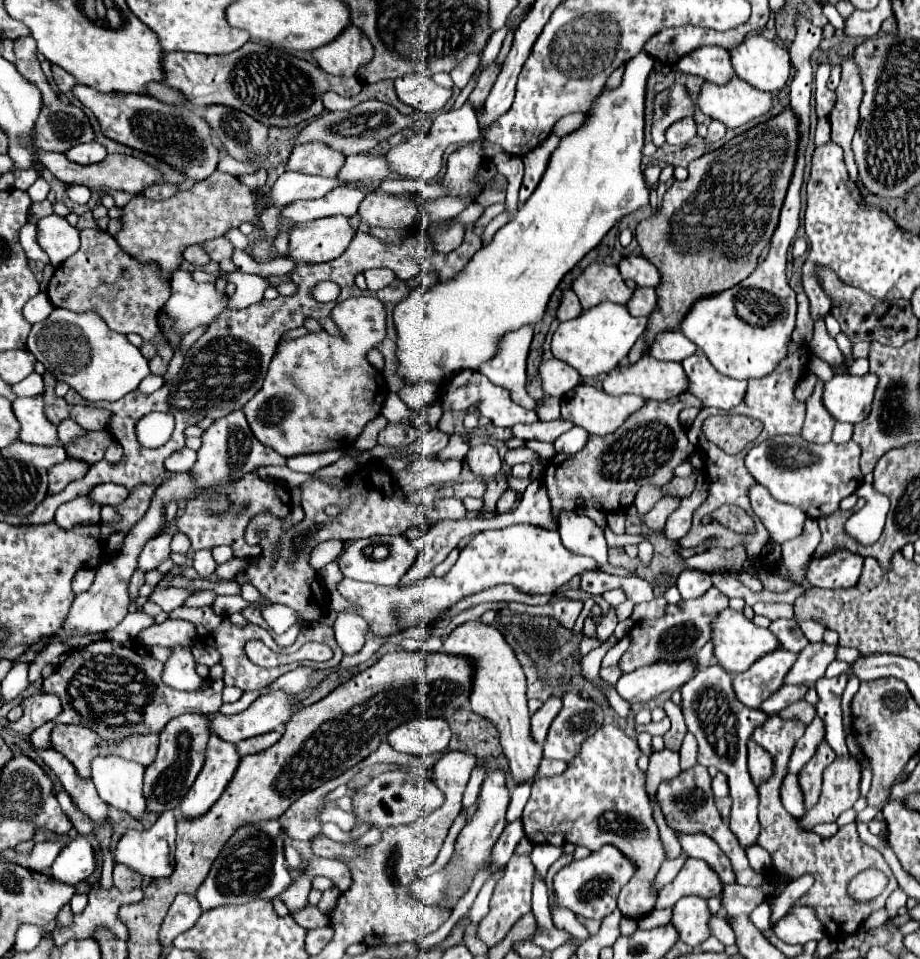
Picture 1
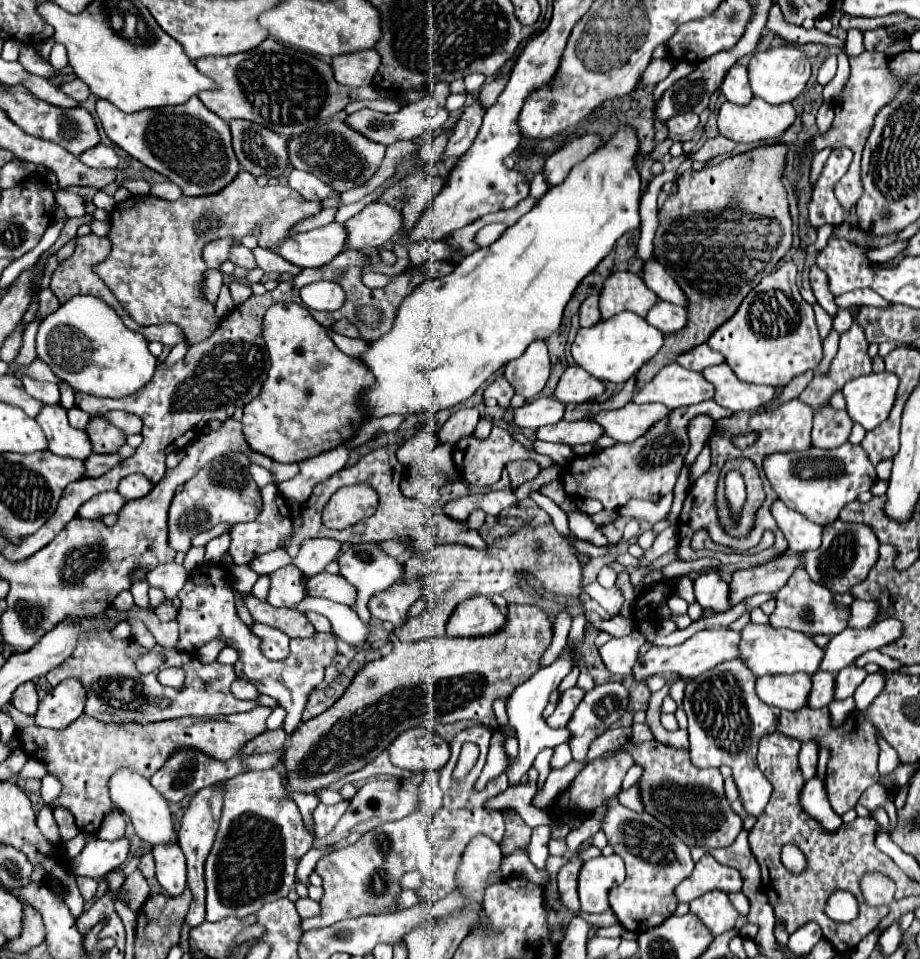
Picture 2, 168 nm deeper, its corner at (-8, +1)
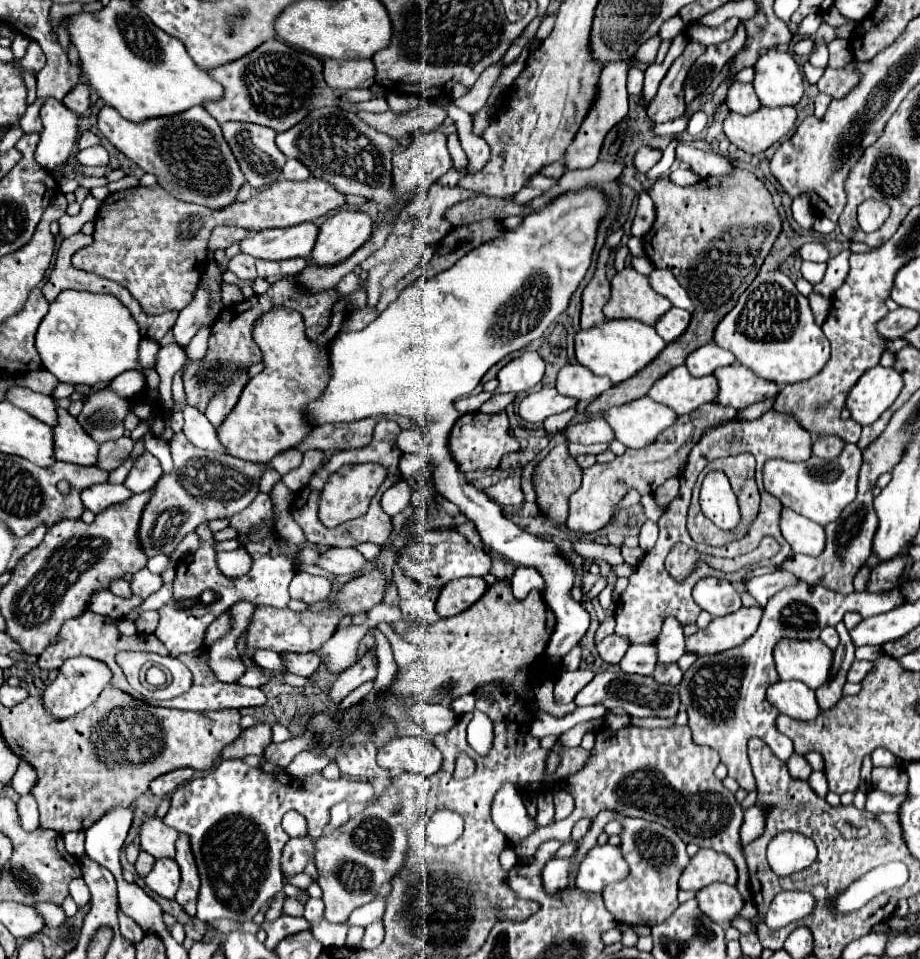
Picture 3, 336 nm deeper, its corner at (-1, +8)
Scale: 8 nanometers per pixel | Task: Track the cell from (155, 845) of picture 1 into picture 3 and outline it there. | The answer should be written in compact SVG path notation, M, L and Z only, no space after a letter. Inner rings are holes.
M158 859L154 869L144 879L148 889L164 899L174 899L180 885L180 867L174 859Z

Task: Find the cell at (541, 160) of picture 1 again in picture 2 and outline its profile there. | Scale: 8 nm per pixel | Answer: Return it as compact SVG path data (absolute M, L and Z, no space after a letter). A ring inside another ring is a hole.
M587 132L581 138L575 138L571 142L567 142L565 146L561 146L559 150L555 150L543 166L543 176L547 180L549 186L559 184L567 172L573 168L573 164L577 164L579 160L583 160L585 156L589 156L595 148L599 148L601 136L595 132Z

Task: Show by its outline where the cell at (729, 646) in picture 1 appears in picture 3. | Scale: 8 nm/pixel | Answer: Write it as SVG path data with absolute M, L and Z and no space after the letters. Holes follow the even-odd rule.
M820 639L814 641L780 641L774 649L776 671L784 681L802 681L818 689L830 681L834 651Z

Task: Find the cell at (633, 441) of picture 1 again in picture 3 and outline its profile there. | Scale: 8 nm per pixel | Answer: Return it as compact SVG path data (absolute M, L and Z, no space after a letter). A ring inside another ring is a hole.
M720 403L702 405L696 409L696 413L688 413L688 417L680 417L672 429L666 429L648 449L628 449L622 457L616 457L610 463L596 463L582 473L582 485L578 491L574 491L568 499L568 519L566 527L570 531L590 535L608 525L612 519L612 511L616 503L632 489L636 487L642 495L654 493L666 479L678 477L686 467L686 457L692 449L692 445L700 439L704 429L718 425L722 421L732 421L738 417L736 409L728 409Z

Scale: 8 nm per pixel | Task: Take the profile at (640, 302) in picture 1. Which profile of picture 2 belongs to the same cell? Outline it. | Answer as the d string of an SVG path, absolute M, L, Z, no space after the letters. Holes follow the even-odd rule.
M659 300L649 312L647 312L647 322L655 328L659 328L661 332L675 332L679 328L683 328L683 324L687 322L687 312L683 306L675 306L671 302Z

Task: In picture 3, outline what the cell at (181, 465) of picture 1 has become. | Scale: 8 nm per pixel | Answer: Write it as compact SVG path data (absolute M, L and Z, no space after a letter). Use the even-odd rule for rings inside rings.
M144 451L140 457L134 459L134 465L132 465L124 485L132 493L144 493L144 491L150 491L156 485L160 475L162 475L160 461L152 453Z

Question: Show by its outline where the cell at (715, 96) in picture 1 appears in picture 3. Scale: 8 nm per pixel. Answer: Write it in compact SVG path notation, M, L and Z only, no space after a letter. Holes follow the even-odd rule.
M762 107L752 117L740 117L730 113L724 121L726 137L742 151L758 155L772 147L776 141L786 137L796 123L794 107Z

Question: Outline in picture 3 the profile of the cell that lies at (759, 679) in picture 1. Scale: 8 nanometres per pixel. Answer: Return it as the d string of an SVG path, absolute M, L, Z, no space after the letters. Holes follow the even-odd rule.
M778 681L778 685L768 689L768 701L772 701L780 713L800 721L812 721L822 711L814 691L800 681Z

